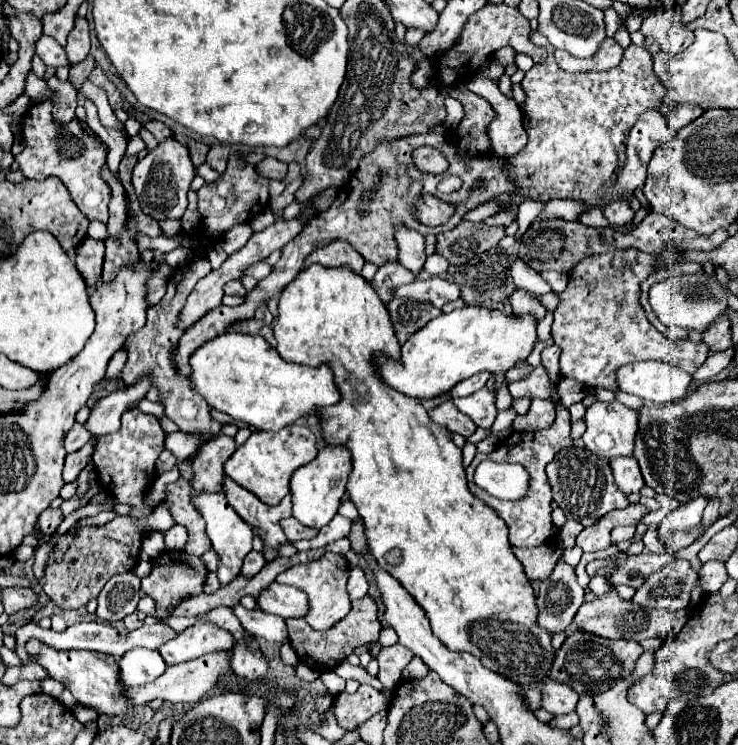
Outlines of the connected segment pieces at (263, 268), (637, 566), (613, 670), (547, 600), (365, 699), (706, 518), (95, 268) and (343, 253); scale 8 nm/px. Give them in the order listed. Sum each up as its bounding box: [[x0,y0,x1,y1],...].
[[244,262,271,280],[586,553,672,587],[550,631,642,693],[536,559,584,633],[334,685,388,729],[702,499,720,530],[76,239,104,285],[304,239,364,273]]

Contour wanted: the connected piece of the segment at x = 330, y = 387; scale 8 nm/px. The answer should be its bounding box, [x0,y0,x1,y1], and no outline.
[190,333,340,431]

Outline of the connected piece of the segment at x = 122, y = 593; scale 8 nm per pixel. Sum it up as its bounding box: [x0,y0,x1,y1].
[96,571,140,621]

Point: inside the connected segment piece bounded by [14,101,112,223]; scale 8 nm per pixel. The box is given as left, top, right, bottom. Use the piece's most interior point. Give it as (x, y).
(65, 150)

